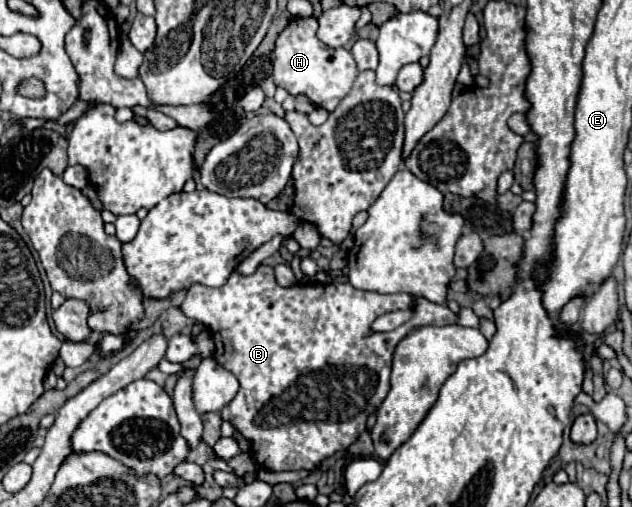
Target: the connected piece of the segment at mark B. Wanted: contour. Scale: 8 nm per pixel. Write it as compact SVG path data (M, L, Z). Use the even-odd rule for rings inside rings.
M260 264L256 268L256 272L252 276L242 276L238 272L234 272L228 282L220 288L208 288L208 286L202 286L202 284L192 284L188 288L188 294L180 306L180 310L184 312L184 316L188 318L196 318L198 322L206 324L206 328L210 330L212 334L212 340L216 344L216 350L214 350L214 358L226 368L230 370L238 382L240 382L240 390L238 394L234 396L234 400L222 408L222 418L224 420L230 420L232 426L244 436L250 440L250 446L252 446L252 456L254 460L266 468L266 470L274 470L274 472L280 472L280 470L314 470L324 458L332 456L334 452L338 450L346 450L364 430L366 430L366 420L370 414L374 414L380 404L384 402L384 398L388 396L390 392L390 370L392 370L392 354L394 354L394 348L396 344L408 334L412 332L414 328L420 328L420 326L446 326L446 324L456 324L456 316L454 312L444 306L444 304L434 304L434 302L428 302L426 298L412 298L412 294L376 294L376 292L364 292L364 290L356 290L352 288L350 282L332 282L332 284L310 284L310 286L302 286L302 284L296 284L292 288L282 288L278 286L278 282L274 280L274 268L266 266L266 264ZM406 308L412 308L412 318L408 322L404 322L402 326L398 326L396 330L384 334L384 336L372 336L370 332L370 324L376 316L384 314L384 312L392 312L392 310L406 310Z

